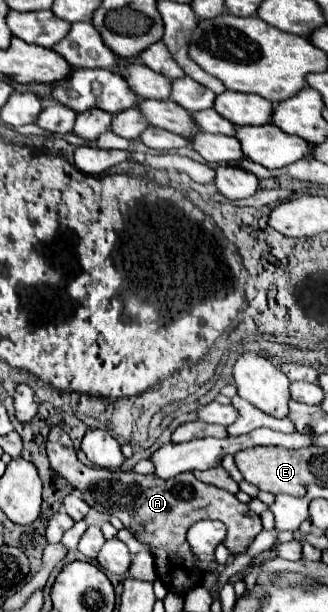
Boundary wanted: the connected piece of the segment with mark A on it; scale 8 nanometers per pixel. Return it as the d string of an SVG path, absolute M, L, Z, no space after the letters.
M58 426L50 430L46 452L52 468L62 474L74 488L78 488L82 492L82 498L92 508L98 508L106 514L114 514L116 518L120 518L124 528L136 536L136 540L150 546L158 578L168 586L170 574L170 588L176 594L184 596L192 588L196 588L196 584L202 582L202 572L198 568L200 560L194 556L186 540L186 532L192 524L204 518L224 522L228 528L224 546L232 556L244 554L252 544L254 536L262 532L262 520L248 508L248 504L242 504L228 490L220 490L212 484L198 480L192 472L184 472L176 476L176 480L152 480L152 474L142 476L122 470L108 472L104 468L88 468L76 460L70 436Z

